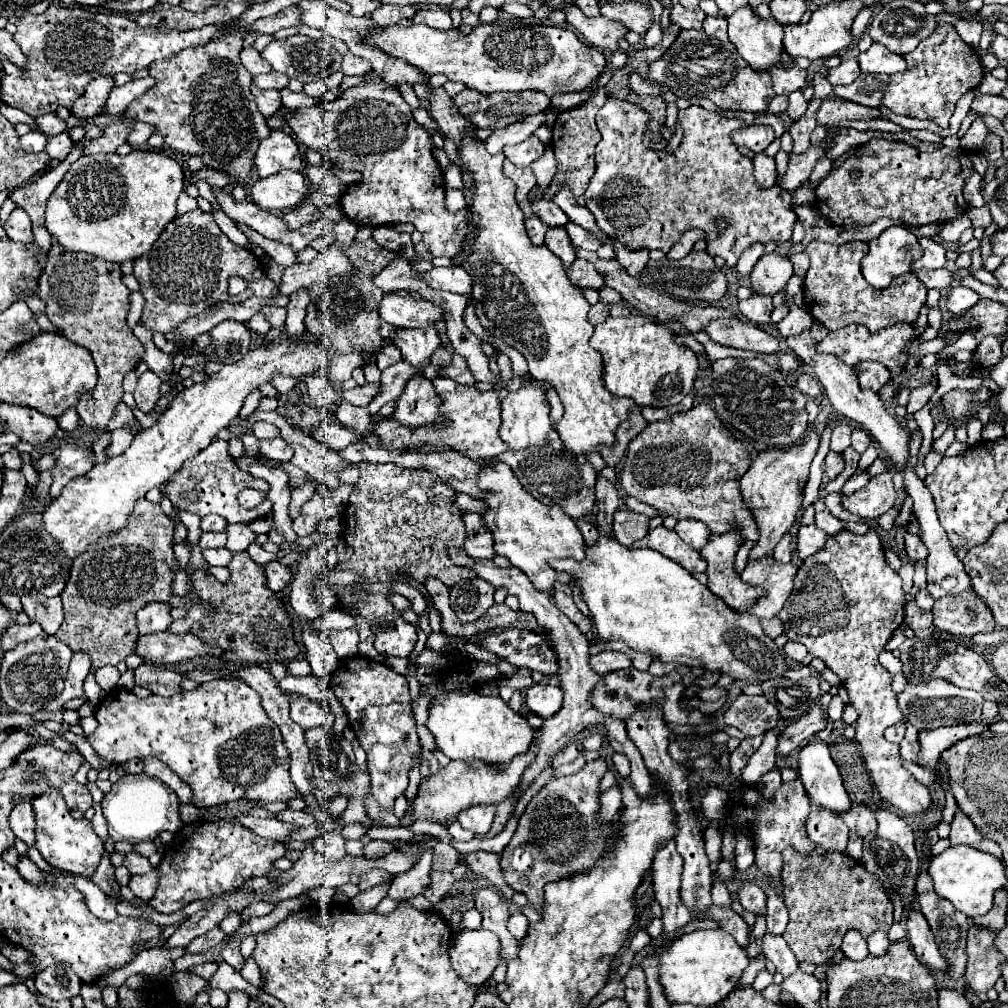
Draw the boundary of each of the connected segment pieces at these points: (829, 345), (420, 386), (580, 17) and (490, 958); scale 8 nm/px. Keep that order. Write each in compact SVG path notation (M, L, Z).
M850 324L846 328L830 332L824 340L820 340L816 344L816 350L820 350L822 354L834 354L836 358L840 358L840 362L844 362L848 366L862 362L862 360L876 360L876 362L882 362L884 366L888 366L892 376L896 376L906 362L906 344L912 338L914 338L914 328L910 324L896 324L896 326L876 332L876 334L868 334L868 330L860 324Z
M416 374L406 382L406 388L398 396L390 418L396 418L396 422L402 422L402 426L412 426L412 430L416 430L416 426L438 430L448 426L448 418L442 414L440 396L436 394L432 382L422 374Z
M568 6L566 10L566 20L572 24L580 34L584 34L586 42L592 46L598 46L602 50L618 50L618 42L626 40L628 30L620 26L620 22L612 22L610 18L604 16L584 16L576 6Z
M460 930L452 936L450 962L456 974L474 984L484 984L498 964L500 940L490 930Z

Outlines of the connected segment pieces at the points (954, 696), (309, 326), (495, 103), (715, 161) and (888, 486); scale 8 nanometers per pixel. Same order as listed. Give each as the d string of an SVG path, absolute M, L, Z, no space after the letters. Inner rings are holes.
M930 680L922 684L908 684L898 696L898 706L904 718L916 730L934 730L936 726L954 726L954 724L972 724L982 720L982 702L984 698L968 688L958 688L944 680Z
M374 240L366 242L354 242L346 256L354 264L354 272L347 276L332 276L326 282L318 282L310 286L310 304L308 314L304 318L306 334L312 338L312 342L320 342L320 338L328 338L330 346L338 354L346 352L360 352L364 354L366 362L372 362L372 358L384 348L384 338L380 332L380 316L378 316L378 304L380 298L384 298L384 292L372 284L372 276L378 274L384 266L388 266L394 258L404 258L400 252L390 252L382 246L378 246Z
M466 88L464 92L456 94L452 98L454 106L458 108L458 112L468 118L476 128L484 128L484 130L496 130L496 128L504 128L510 126L512 122L518 122L520 118L528 118L532 114L540 114L548 108L550 98L546 94L534 92L534 90L526 90L526 92L496 92L496 94L480 94L474 92L470 88Z
M608 100L602 106L602 110L596 114L596 124L602 134L602 140L596 146L596 172L590 180L584 198L598 226L608 236L620 240L632 250L638 248L662 250L662 236L664 240L672 234L678 236L678 206L688 206L686 210L682 210L684 216L680 212L680 222L684 220L684 228L704 230L708 238L708 254L722 256L728 266L736 266L740 254L756 242L760 244L766 244L770 240L786 242L792 236L792 228L796 222L796 214L790 208L792 196L786 190L780 190L780 186L760 190L760 186L756 186L752 176L752 160L742 156L730 140L730 132L744 126L742 120L718 116L716 112L708 112L700 106L678 110L682 140L674 152L642 146L642 130L648 126L648 122L650 122L650 114L644 108L624 100ZM718 218L724 218L728 224L724 234L718 228L716 222Z
M886 472L872 476L864 488L850 496L844 496L842 506L852 514L870 520L886 514L894 506L894 500L896 492L892 486L892 474Z

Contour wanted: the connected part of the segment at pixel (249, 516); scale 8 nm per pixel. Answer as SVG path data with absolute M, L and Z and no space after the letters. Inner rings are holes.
M214 440L210 446L206 446L196 458L190 458L188 462L184 462L184 466L172 476L170 484L162 486L160 492L164 496L168 496L172 500L172 504L176 508L182 508L182 510L188 510L188 512L194 512L198 516L206 516L206 514L218 514L222 518L226 518L230 524L232 522L254 522L256 518L262 518L262 516L268 516L272 514L272 502L270 500L264 500L262 504L258 504L254 510L244 510L240 504L238 504L238 492L244 490L244 488L256 488L256 490L264 490L268 492L268 484L260 478L248 474L248 472L242 472L232 456L228 454L228 442L224 440ZM184 492L196 492L198 494L198 500L194 504L188 504L182 494Z

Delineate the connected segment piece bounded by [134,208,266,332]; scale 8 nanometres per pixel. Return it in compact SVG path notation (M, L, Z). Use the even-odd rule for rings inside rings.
M196 208L184 216L174 218L164 228L152 250L134 260L134 276L140 282L140 292L146 298L142 314L144 326L148 326L152 332L176 332L178 324L190 316L200 314L210 304L224 300L242 302L250 296L250 290L238 296L228 296L226 280L230 276L258 280L266 276L266 270L256 254L228 240L228 236L214 222L212 214Z

